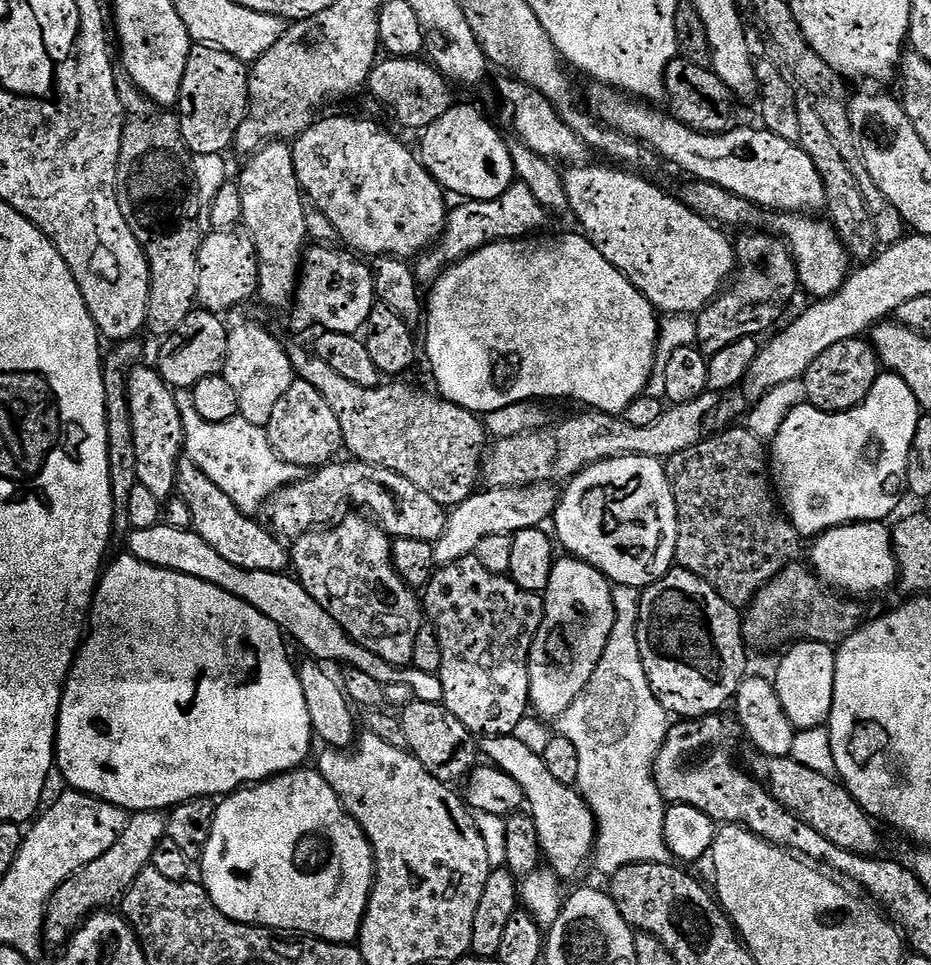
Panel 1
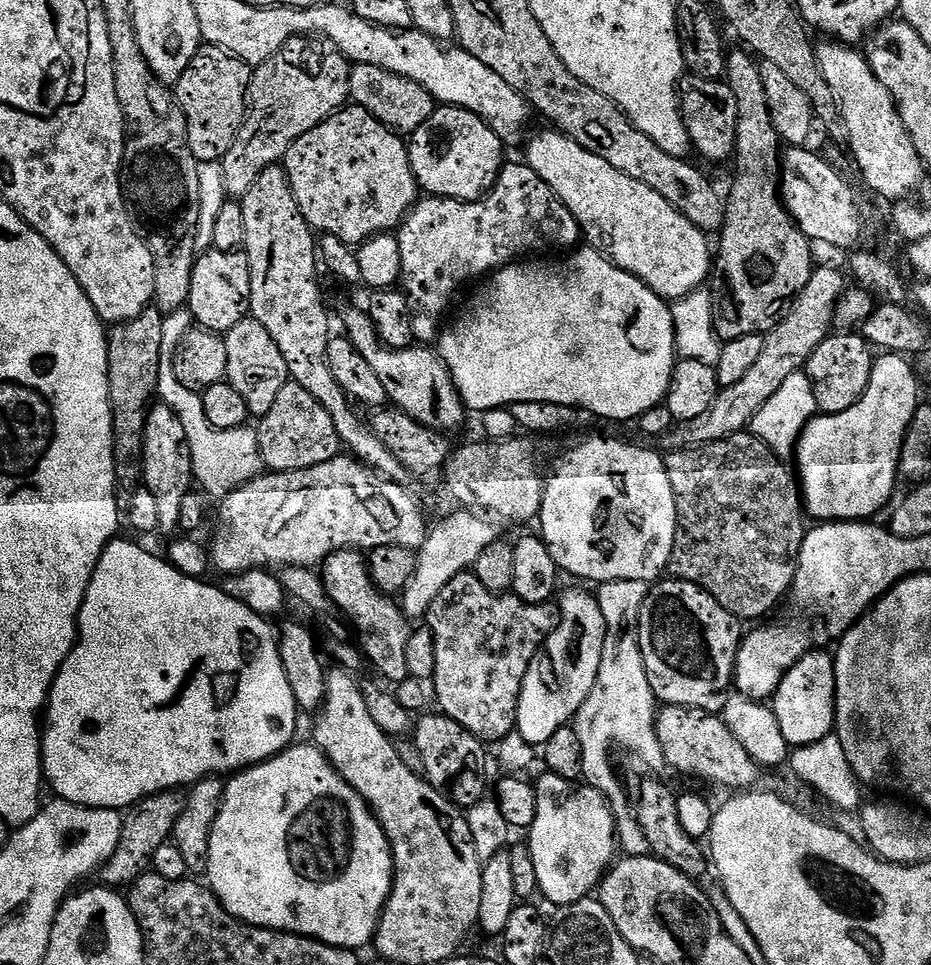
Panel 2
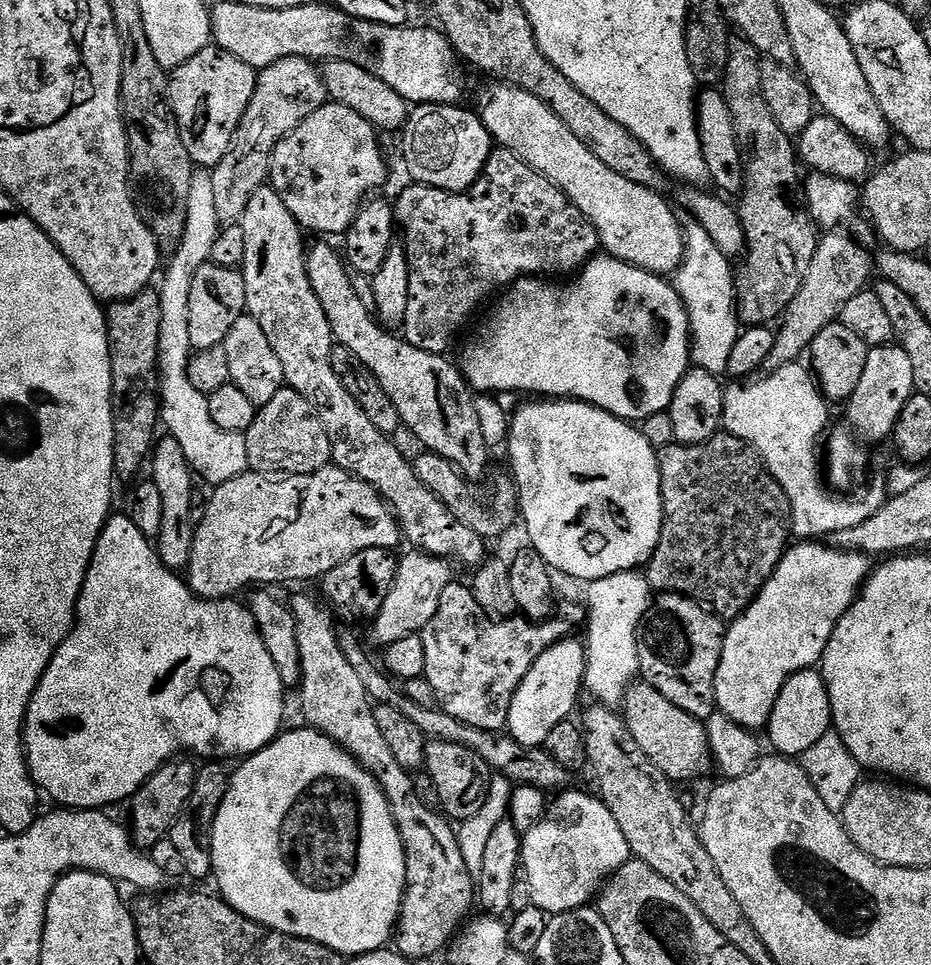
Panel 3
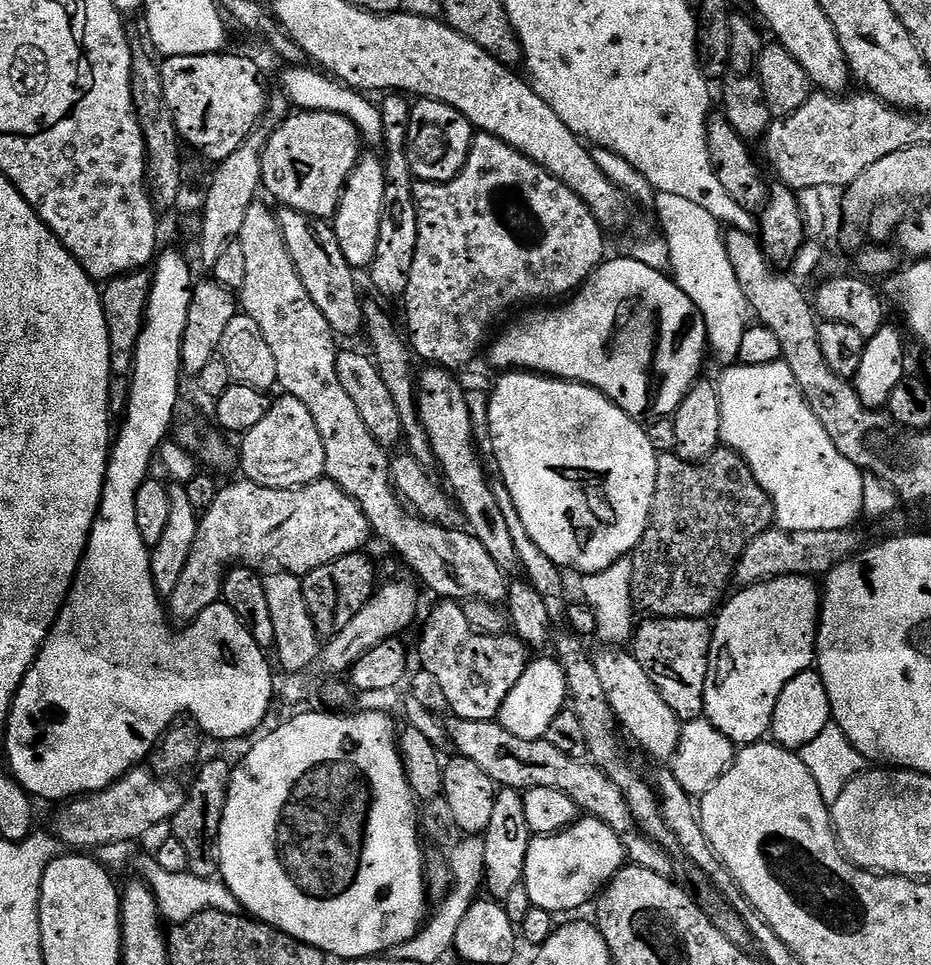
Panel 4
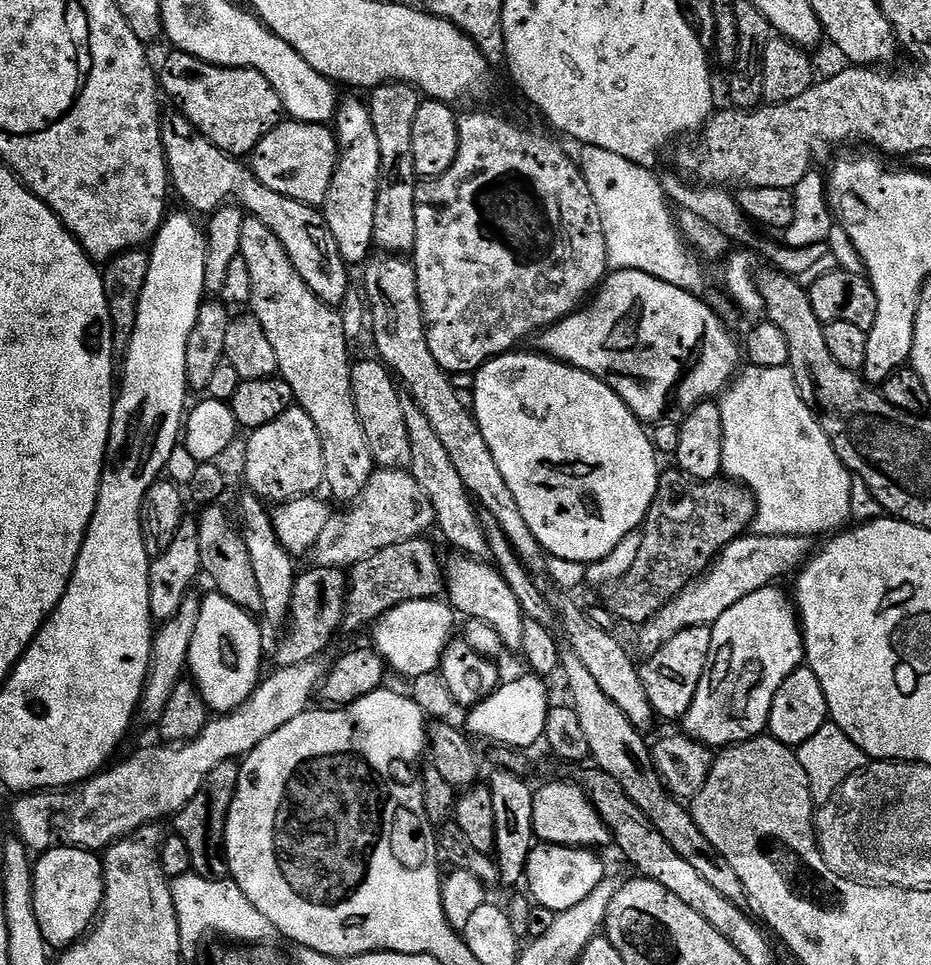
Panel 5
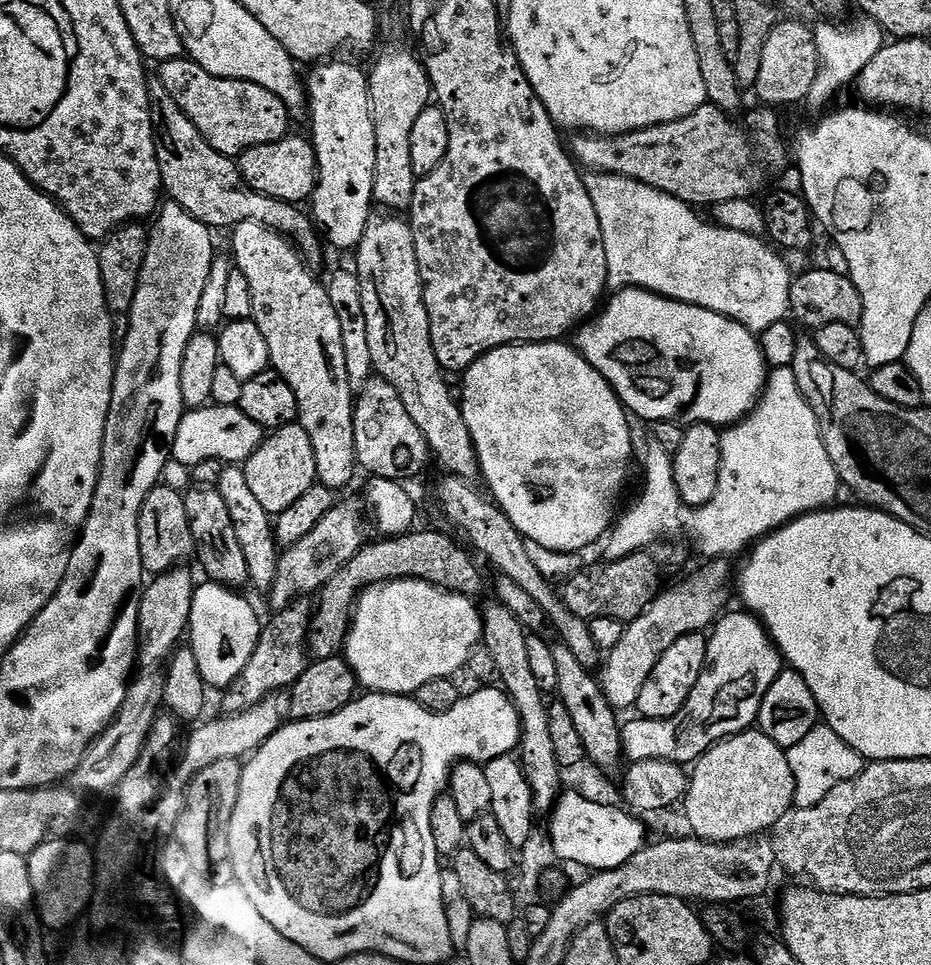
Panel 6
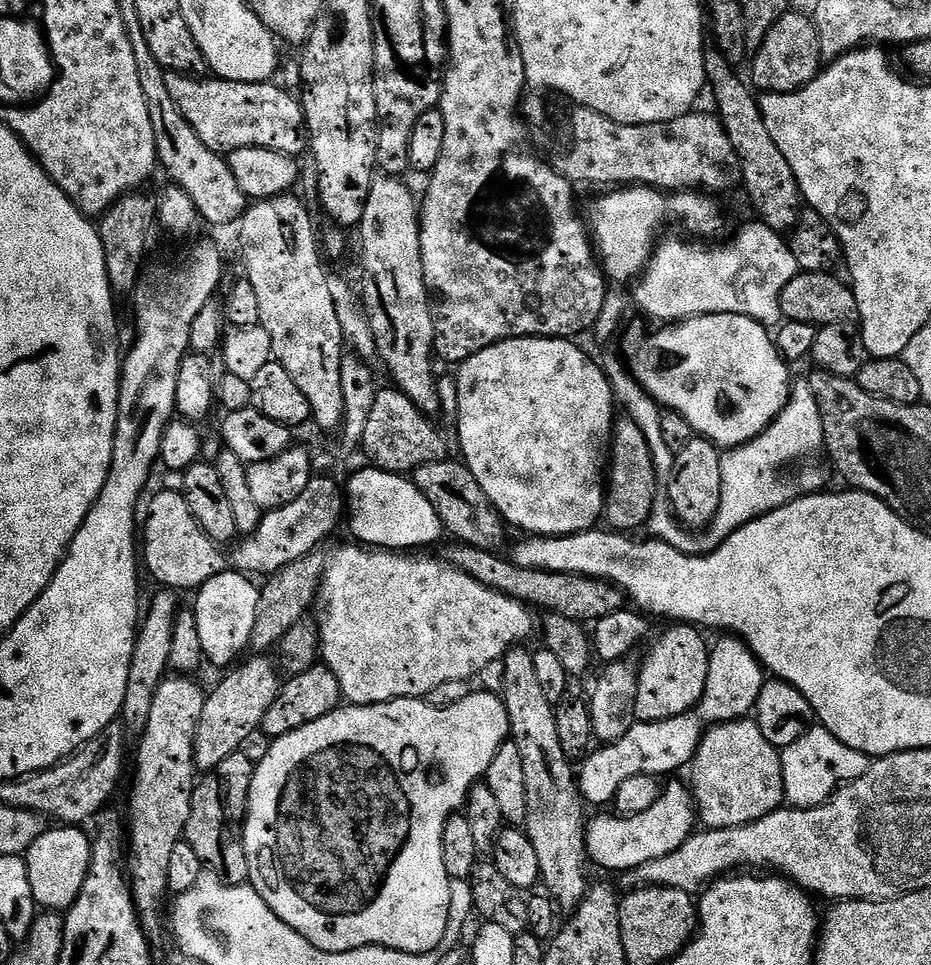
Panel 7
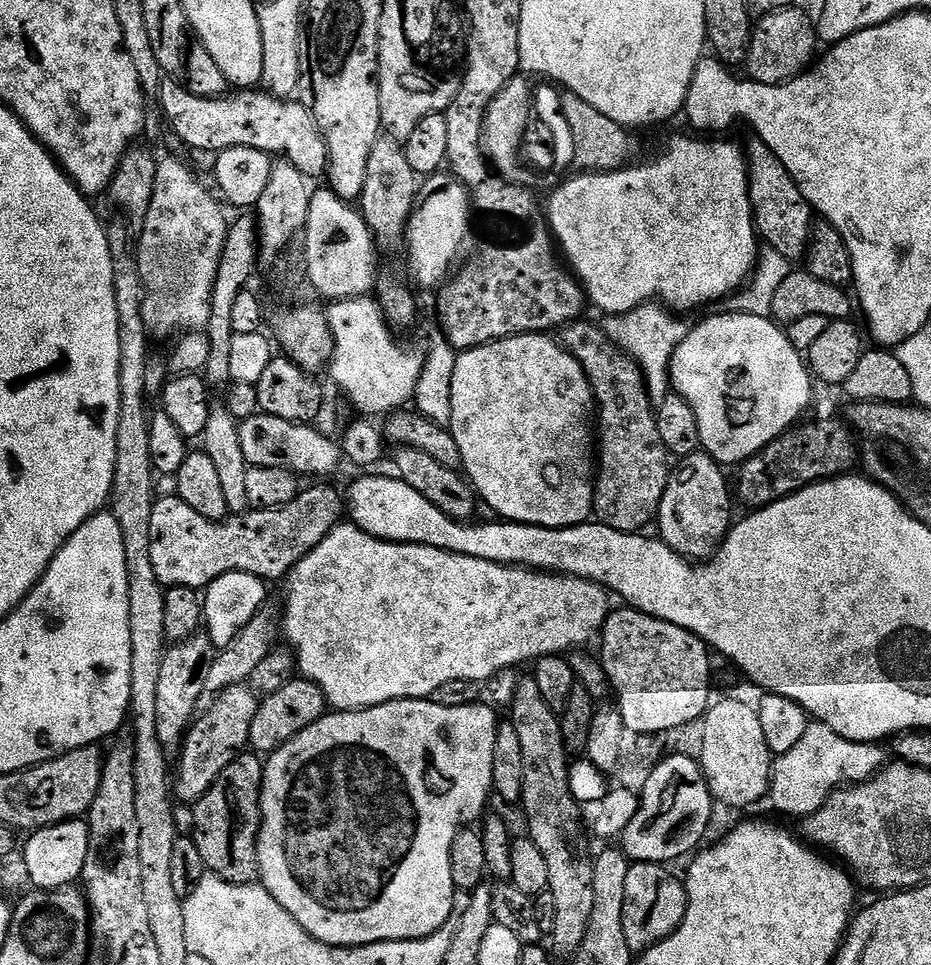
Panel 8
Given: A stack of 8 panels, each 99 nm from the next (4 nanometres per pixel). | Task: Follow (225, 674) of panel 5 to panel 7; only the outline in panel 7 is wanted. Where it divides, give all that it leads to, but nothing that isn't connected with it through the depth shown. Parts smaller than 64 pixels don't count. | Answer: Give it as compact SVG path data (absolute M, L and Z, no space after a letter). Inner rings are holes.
M235 570L219 572L217 576L208 580L206 585L208 597L201 602L200 608L198 607L198 617L201 644L204 647L204 655L209 661L212 659L216 664L232 666L249 649L254 630L254 618L258 614L260 601L260 588L252 585L251 582L253 583L245 573Z

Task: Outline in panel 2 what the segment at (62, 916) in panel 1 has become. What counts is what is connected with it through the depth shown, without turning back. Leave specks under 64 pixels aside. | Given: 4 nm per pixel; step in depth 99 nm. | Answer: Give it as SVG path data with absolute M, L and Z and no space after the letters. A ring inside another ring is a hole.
M179 791L159 792L156 796L148 796L139 804L127 809L123 817L124 825L118 842L118 850L114 850L111 858L99 869L98 876L101 876L103 883L108 886L120 886L125 884L131 886L136 883L139 876L149 871L154 850L158 846L169 843L172 838L172 831L178 822L178 818L184 809L184 800Z

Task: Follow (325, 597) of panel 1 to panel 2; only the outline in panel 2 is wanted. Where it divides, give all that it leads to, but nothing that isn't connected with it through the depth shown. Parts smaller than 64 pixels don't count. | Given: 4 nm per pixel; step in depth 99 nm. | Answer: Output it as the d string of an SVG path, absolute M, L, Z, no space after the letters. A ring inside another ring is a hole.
M356 550L333 552L323 561L323 568L322 579L326 594L342 616L344 612L345 618L356 627L356 632L360 635L358 644L367 663L373 664L389 680L389 685L395 686L409 679L406 646L410 635L410 621L404 615L403 607L393 597L384 595L372 581L365 557Z

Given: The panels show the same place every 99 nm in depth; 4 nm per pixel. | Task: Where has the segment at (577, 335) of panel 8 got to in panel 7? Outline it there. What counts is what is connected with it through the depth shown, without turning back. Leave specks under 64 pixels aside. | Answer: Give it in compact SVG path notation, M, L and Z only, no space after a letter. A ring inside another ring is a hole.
M629 418L617 419L612 430L610 449L610 475L606 480L603 519L609 520L613 529L624 534L635 533L635 528L643 529L651 516L652 507L658 498L656 492L656 463L650 454L646 434Z

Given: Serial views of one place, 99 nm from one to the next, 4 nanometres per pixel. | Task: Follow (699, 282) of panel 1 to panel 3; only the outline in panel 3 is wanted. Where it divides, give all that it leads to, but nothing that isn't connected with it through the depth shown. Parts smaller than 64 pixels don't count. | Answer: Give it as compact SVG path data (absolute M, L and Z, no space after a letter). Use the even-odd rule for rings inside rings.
M492 82L489 85L480 96L480 104L484 109L479 109L478 115L492 135L493 141L499 147L506 148L518 158L522 158L522 162L526 162L542 173L550 183L558 186L558 190L562 190L562 194L566 194L566 198L570 198L570 202L574 202L574 206L578 206L578 210L586 214L594 230L598 230L601 249L607 255L632 264L635 268L653 272L656 276L667 277L675 273L684 261L684 230L681 220L668 209L667 202L663 200L665 197L653 188L630 182L630 178L622 178L622 174L614 174L614 170L610 170L606 162L599 160L581 142L578 134L574 134L574 130L570 130L570 126L566 126L566 122L562 122L562 118L558 118L558 114L554 114L550 106L534 98L534 94L513 84Z

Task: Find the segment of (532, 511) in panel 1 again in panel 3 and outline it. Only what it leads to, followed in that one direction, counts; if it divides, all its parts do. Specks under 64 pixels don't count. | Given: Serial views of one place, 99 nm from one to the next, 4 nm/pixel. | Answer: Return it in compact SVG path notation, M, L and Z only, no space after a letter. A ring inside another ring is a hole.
M419 550L409 551L409 556L400 556L396 565L394 582L376 610L372 624L372 636L387 646L398 642L398 638L406 638L423 632L424 627L434 618L434 610L438 610L438 598L448 584L453 583L453 565L439 556L429 556Z

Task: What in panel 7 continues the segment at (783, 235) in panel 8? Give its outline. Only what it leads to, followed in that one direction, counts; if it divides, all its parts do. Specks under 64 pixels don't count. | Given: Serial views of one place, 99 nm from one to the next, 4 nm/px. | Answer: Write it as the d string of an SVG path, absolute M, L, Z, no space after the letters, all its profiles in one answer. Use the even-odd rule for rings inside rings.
M719 50L705 51L704 78L716 99L715 115L720 117L726 138L730 138L730 146L740 163L742 188L748 191L748 200L760 215L757 216L759 223L770 226L775 232L788 234L800 218L800 187L794 178L794 170L790 170L790 162L786 162L773 136L766 131L766 118L762 118L757 93L750 87L749 81L745 77L744 81L736 72L739 71Z

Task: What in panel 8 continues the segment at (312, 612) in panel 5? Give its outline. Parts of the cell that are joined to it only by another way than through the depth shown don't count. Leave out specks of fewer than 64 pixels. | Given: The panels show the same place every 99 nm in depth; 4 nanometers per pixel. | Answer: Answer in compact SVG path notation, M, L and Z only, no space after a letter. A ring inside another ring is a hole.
M244 684L230 686L216 698L216 704L189 727L181 745L178 764L178 782L174 784L177 799L195 803L208 792L213 782L219 778L241 752L249 745L249 734L254 714L258 710L260 700L251 687Z

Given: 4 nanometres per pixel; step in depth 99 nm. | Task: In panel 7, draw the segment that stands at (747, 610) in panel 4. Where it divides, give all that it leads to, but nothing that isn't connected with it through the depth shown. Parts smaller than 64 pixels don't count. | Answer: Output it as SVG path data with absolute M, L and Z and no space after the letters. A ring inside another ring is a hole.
M732 634L723 638L725 640L711 645L706 690L693 711L665 720L637 722L625 736L618 738L618 742L597 747L588 757L581 767L585 768L579 769L578 783L580 795L589 805L611 805L616 799L618 786L622 786L626 778L663 778L667 772L676 772L679 768L687 769L704 739L706 726L724 724L727 720L745 719L755 709L766 679L766 669L743 640Z

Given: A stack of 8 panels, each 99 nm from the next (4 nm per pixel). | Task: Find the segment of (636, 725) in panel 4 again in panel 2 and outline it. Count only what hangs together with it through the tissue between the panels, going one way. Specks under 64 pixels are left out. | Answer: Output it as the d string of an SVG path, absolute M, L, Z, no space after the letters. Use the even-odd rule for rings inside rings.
M669 704L661 707L656 714L656 737L660 743L660 749L664 755L664 764L672 767L674 771L681 772L684 776L697 776L708 784L721 784L724 788L736 788L732 790L752 790L762 775L760 765L749 758L746 750L742 750L742 744L738 742L719 715L703 712L701 708L683 708Z

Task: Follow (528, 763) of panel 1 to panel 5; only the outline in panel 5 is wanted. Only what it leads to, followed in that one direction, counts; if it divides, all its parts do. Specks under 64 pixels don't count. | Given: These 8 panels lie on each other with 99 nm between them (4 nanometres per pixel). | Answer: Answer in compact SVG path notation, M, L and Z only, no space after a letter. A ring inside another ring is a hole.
M537 843L528 859L526 873L527 895L533 901L551 912L565 912L570 906L578 906L606 879L604 864L599 860L597 853L590 848L567 848L561 844Z

